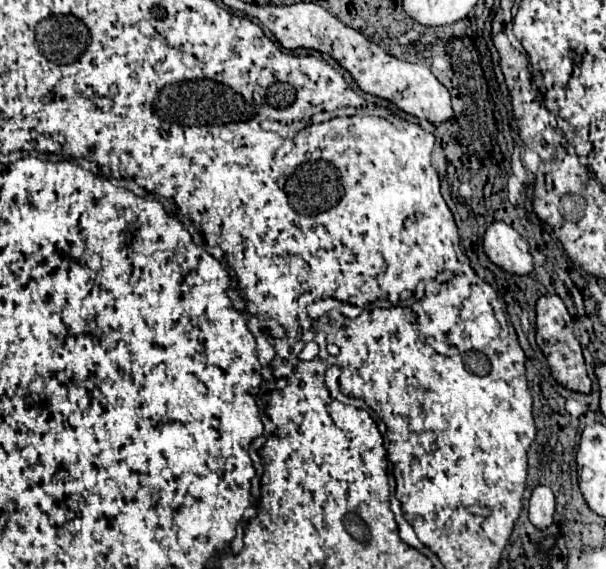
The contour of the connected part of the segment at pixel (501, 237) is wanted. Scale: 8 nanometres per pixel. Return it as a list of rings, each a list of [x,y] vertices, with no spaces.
[[[493,222],[483,236],[483,250],[493,264],[511,274],[533,272],[533,258],[527,250],[527,242],[505,222]]]

